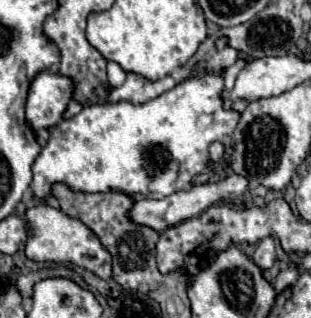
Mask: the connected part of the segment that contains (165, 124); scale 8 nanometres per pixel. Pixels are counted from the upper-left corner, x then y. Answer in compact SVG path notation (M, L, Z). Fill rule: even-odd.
M195 68L175 88L145 104L105 102L85 106L77 116L61 120L57 126L49 128L51 138L33 164L33 194L37 198L45 198L55 182L67 182L73 190L81 192L117 190L129 196L143 194L145 198L165 198L173 192L189 190L191 178L209 166L209 144L217 140L225 146L227 152L231 152L235 144L233 130L241 114L223 108L223 90L223 72L207 72L205 68Z

